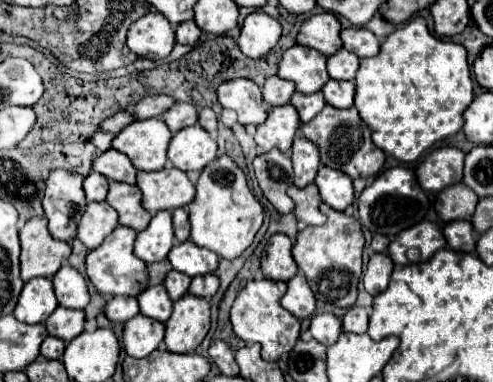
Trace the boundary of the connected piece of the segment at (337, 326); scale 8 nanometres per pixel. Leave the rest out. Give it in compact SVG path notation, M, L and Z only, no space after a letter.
M319 313L311 319L309 331L311 331L313 339L317 339L325 347L329 347L341 335L341 319L337 319L333 313Z

